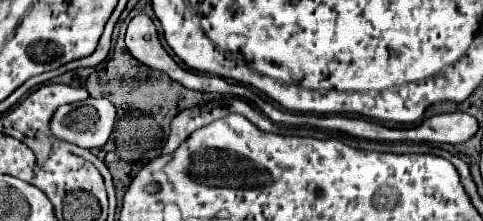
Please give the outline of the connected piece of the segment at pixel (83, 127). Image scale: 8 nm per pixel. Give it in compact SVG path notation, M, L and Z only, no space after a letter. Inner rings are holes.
M87 98L61 106L51 120L51 132L61 140L91 150L109 140L115 116L117 108L107 98Z

